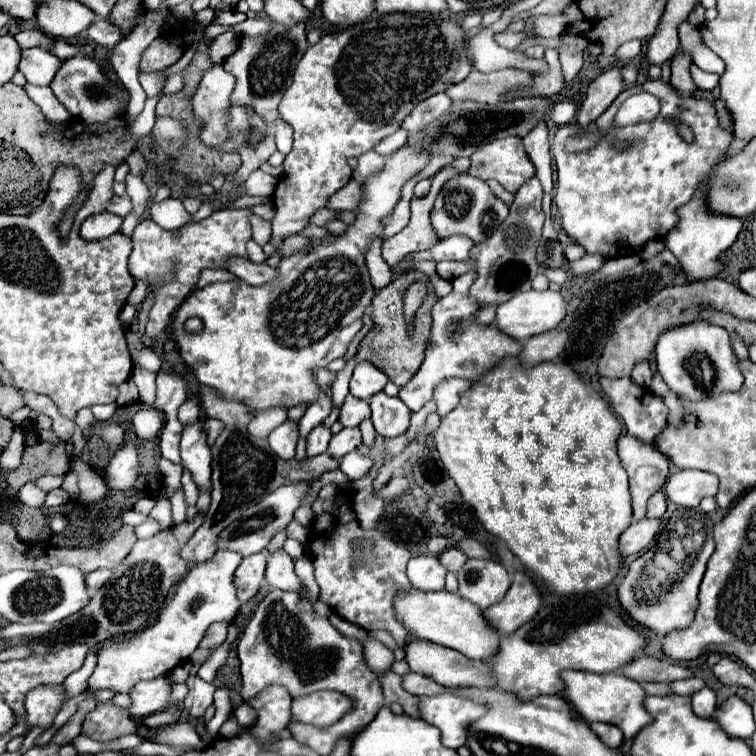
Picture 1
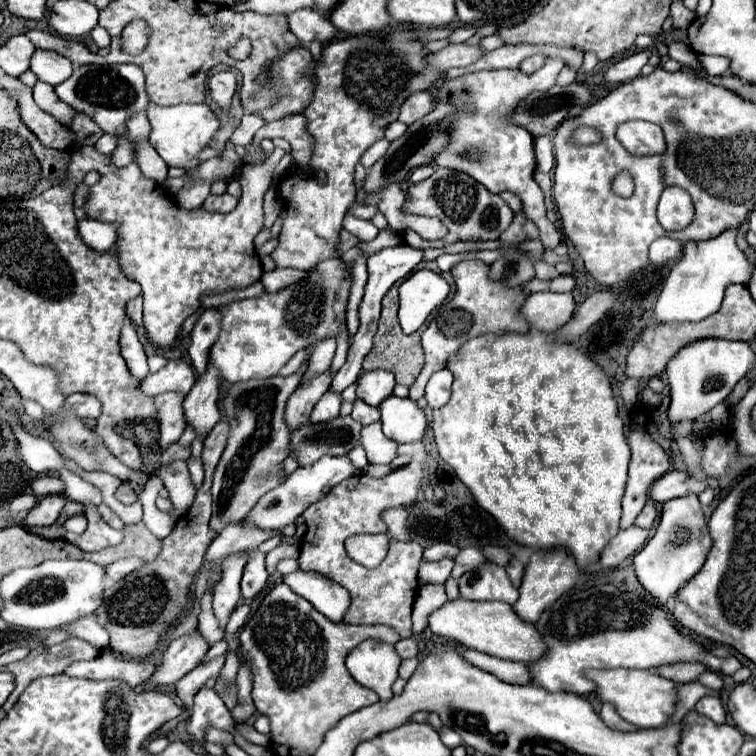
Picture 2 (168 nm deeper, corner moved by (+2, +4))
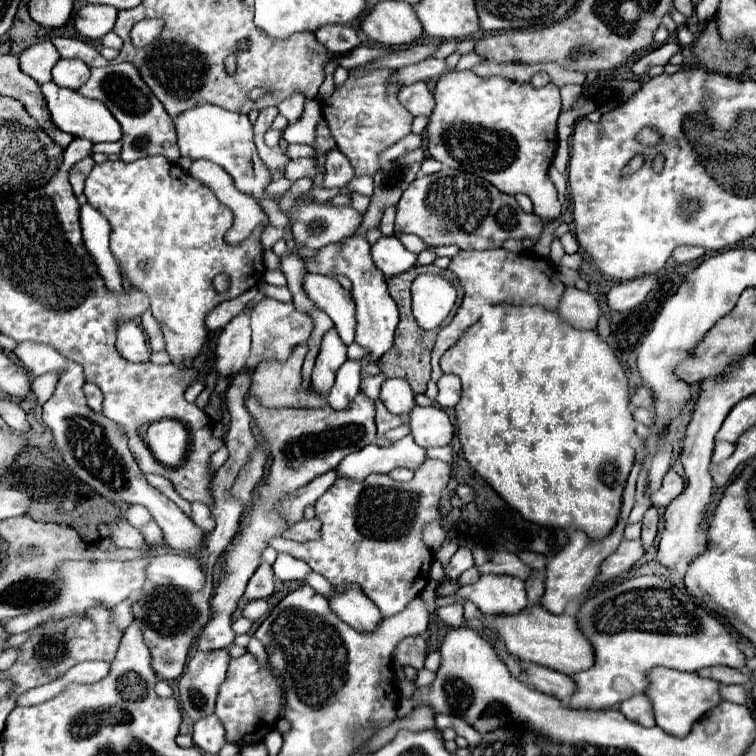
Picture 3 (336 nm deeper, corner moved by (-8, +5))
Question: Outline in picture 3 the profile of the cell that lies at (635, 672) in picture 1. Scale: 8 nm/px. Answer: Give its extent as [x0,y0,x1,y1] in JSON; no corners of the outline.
[696,667,750,685]

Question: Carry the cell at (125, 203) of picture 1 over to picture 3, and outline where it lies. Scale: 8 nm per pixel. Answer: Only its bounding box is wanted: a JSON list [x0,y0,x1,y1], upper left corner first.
[70,157,96,197]

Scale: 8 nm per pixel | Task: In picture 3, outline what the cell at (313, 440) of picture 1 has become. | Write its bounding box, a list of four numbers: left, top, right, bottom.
[328,361,360,409]

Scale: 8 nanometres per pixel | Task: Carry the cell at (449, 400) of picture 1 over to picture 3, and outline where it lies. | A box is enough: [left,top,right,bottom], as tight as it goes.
[436,375,460,409]

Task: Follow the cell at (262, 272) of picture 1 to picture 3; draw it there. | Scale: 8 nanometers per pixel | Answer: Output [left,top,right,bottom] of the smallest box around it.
[302,273,356,345]

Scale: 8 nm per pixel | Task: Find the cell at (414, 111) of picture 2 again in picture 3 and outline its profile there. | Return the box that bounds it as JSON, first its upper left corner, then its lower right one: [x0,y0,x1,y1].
[398,81,434,117]

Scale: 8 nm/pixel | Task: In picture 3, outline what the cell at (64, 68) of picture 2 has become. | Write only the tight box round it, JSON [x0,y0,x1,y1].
[52,59,90,89]

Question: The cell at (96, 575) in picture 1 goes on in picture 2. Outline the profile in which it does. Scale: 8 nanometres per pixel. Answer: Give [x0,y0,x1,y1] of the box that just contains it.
[106,558,144,580]

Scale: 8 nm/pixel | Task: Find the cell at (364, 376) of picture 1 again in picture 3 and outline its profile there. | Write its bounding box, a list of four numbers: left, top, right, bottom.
[380,379,416,415]

